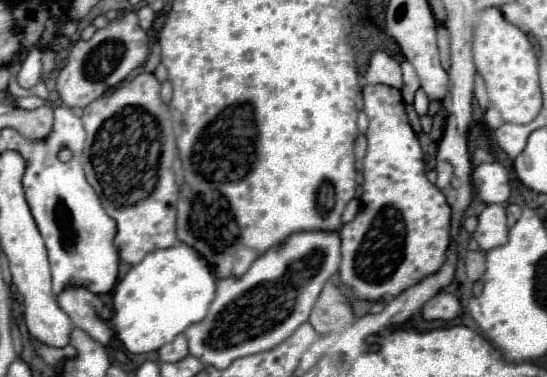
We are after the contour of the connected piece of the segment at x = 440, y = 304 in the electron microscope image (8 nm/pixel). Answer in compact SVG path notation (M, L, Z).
M438 293L434 295L426 305L424 305L424 319L432 321L432 319L444 319L450 321L454 317L458 317L462 313L462 305L460 301L450 295L450 293Z

